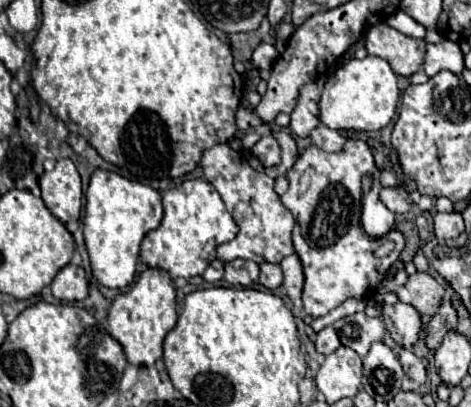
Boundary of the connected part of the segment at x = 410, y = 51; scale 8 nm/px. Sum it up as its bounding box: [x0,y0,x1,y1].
[365,24,425,76]

